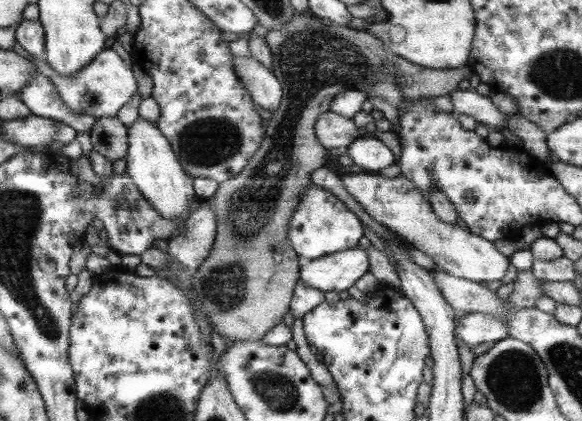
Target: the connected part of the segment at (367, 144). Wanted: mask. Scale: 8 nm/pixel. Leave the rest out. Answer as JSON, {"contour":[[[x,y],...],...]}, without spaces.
{"contour":[[[365,131],[348,146],[348,154],[354,164],[362,166],[366,172],[375,174],[396,162],[387,143],[373,135],[366,135]]]}

